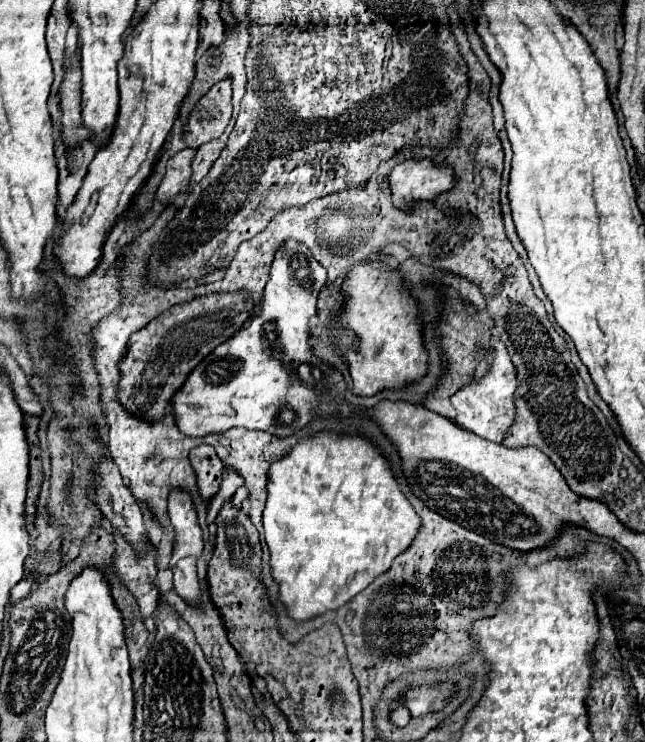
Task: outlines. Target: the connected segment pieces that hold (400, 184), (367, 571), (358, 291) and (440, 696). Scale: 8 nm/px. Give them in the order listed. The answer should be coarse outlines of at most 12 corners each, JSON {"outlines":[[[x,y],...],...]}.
{"outlines":[[[408,160],[390,174],[394,204],[434,200],[452,188],[452,170]],[[316,434],[270,466],[294,620],[340,608],[420,528],[380,450]],[[356,264],[336,320],[354,394],[426,372],[418,308],[400,274]],[[452,686],[416,688],[404,694],[412,716],[440,710]]]}

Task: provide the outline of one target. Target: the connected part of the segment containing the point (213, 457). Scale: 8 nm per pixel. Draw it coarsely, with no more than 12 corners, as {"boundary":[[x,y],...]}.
{"boundary":[[194,446],[190,462],[202,498],[218,492],[224,464],[214,446]]}

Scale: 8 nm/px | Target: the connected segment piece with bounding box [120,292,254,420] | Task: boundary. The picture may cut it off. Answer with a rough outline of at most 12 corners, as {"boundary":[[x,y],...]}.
{"boundary":[[208,294],[130,338],[120,402],[162,418],[254,302]]}

